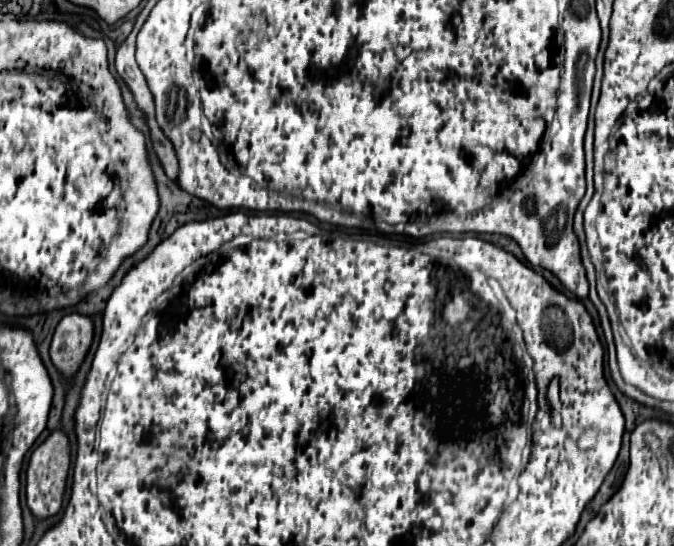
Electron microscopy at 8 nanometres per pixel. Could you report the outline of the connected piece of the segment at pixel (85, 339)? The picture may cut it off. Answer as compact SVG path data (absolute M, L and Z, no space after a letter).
M67 314L55 328L51 360L67 378L75 374L93 340L93 322L81 314Z

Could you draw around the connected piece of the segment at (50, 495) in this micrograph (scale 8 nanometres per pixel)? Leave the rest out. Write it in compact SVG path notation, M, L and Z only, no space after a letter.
M53 432L41 446L35 448L35 452L29 458L27 472L25 472L25 496L27 496L27 506L37 518L47 518L51 514L57 514L63 502L63 488L67 480L67 470L69 470L69 442L67 436L61 432Z

